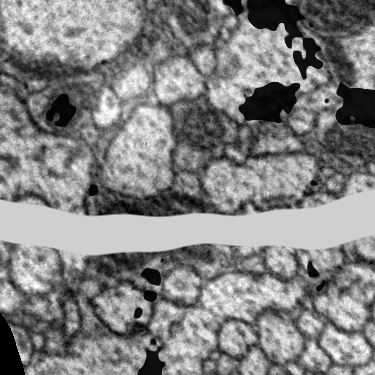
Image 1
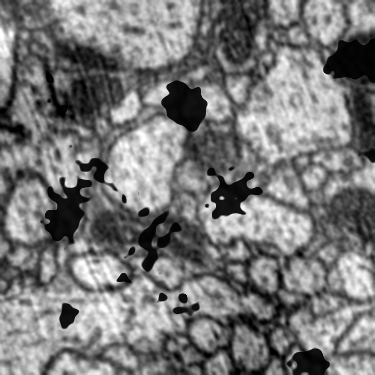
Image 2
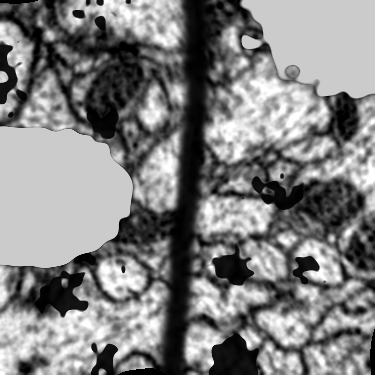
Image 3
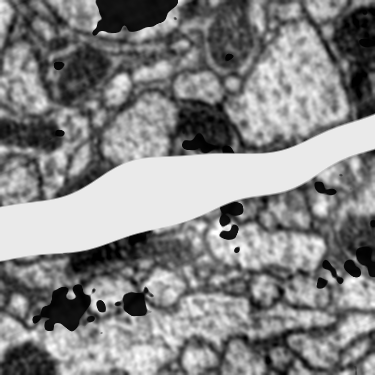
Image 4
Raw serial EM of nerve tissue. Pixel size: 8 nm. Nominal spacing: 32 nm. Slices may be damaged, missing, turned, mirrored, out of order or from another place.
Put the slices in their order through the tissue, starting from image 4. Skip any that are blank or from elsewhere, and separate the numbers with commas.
4, 3, 1, 2

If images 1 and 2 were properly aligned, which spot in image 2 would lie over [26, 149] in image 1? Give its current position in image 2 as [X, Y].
[40, 126]

